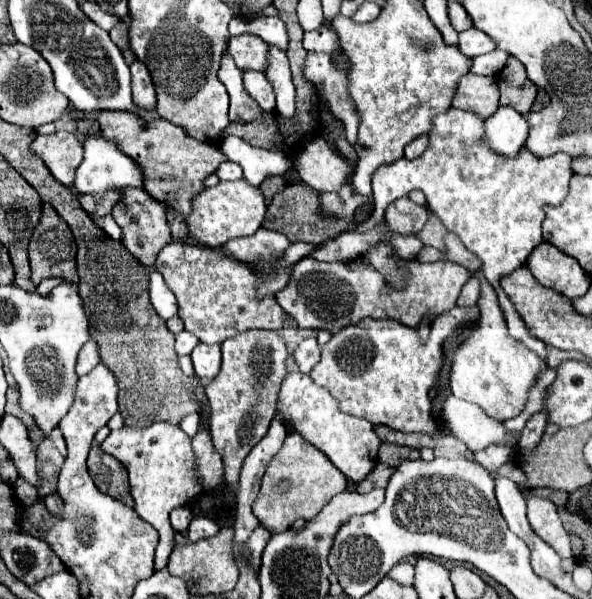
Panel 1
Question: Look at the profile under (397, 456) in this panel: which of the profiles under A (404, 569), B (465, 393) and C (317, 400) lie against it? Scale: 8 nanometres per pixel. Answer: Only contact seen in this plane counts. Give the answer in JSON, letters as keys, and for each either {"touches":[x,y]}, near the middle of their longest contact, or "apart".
{"A":"apart","B":"apart","C":{"touches":[377,452]}}

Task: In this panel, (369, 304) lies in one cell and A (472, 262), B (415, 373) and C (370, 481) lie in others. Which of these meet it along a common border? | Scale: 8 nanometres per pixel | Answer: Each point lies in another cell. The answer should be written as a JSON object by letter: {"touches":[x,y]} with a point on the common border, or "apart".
{"A":{"touches":[459,264]},"B":{"touches":[377,318]},"C":"apart"}

